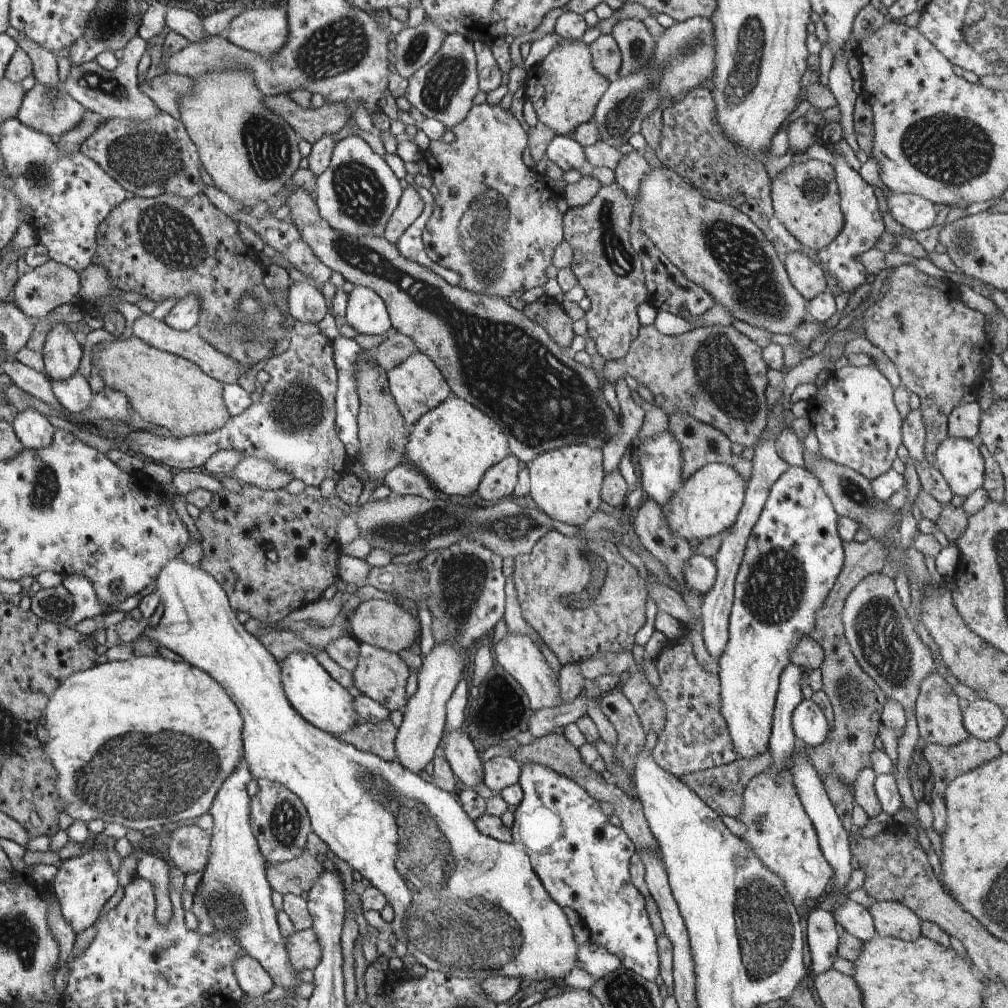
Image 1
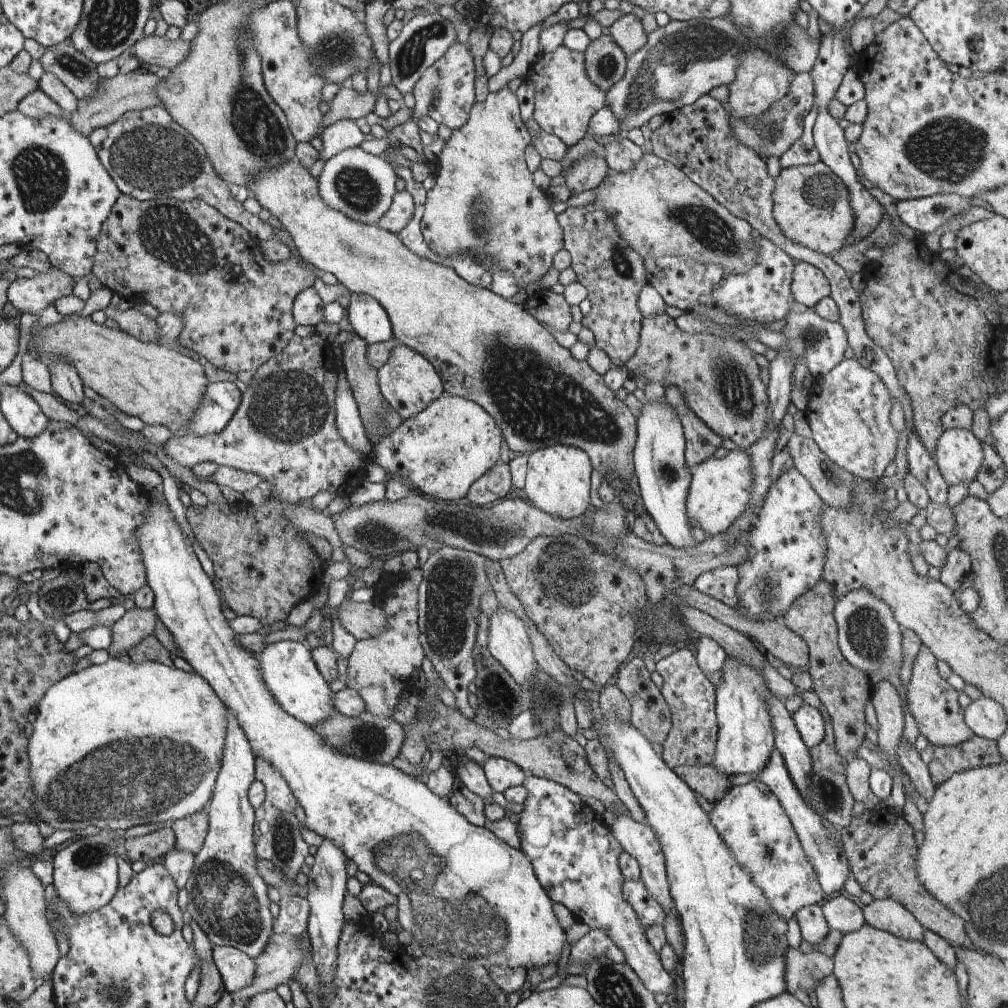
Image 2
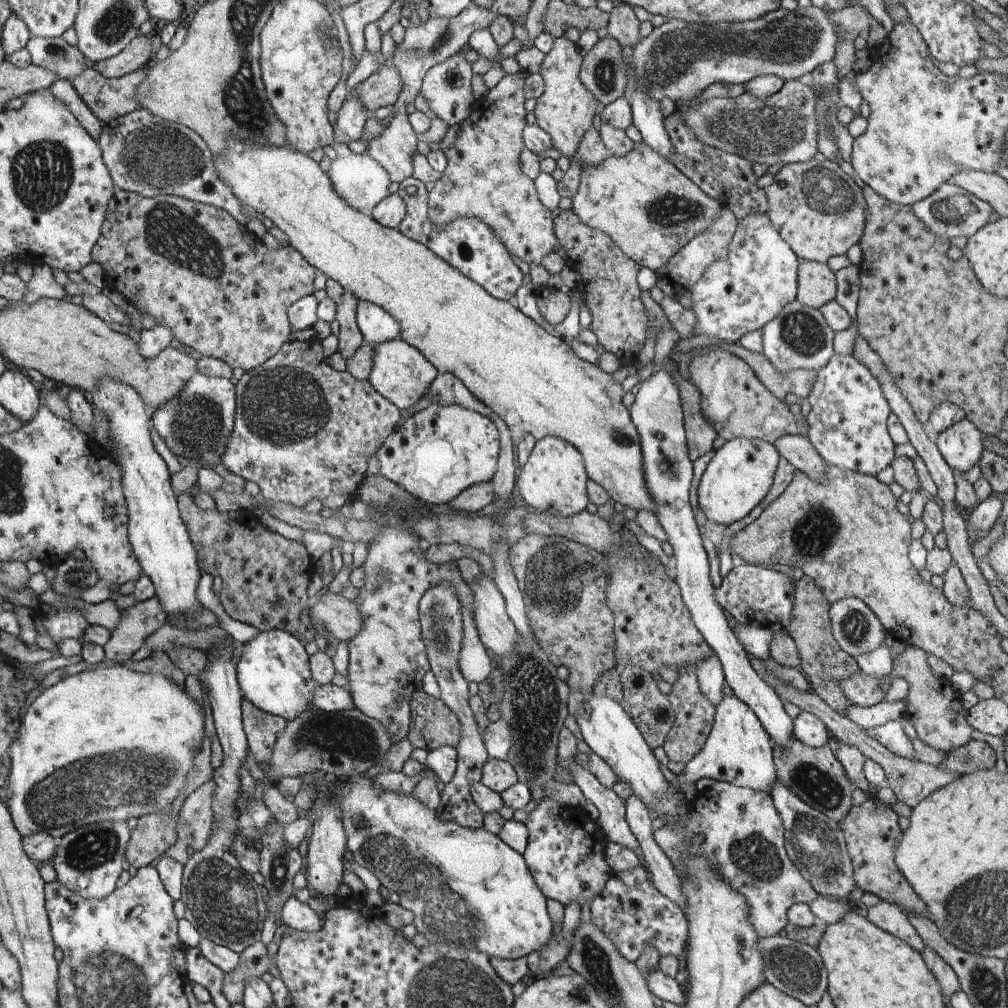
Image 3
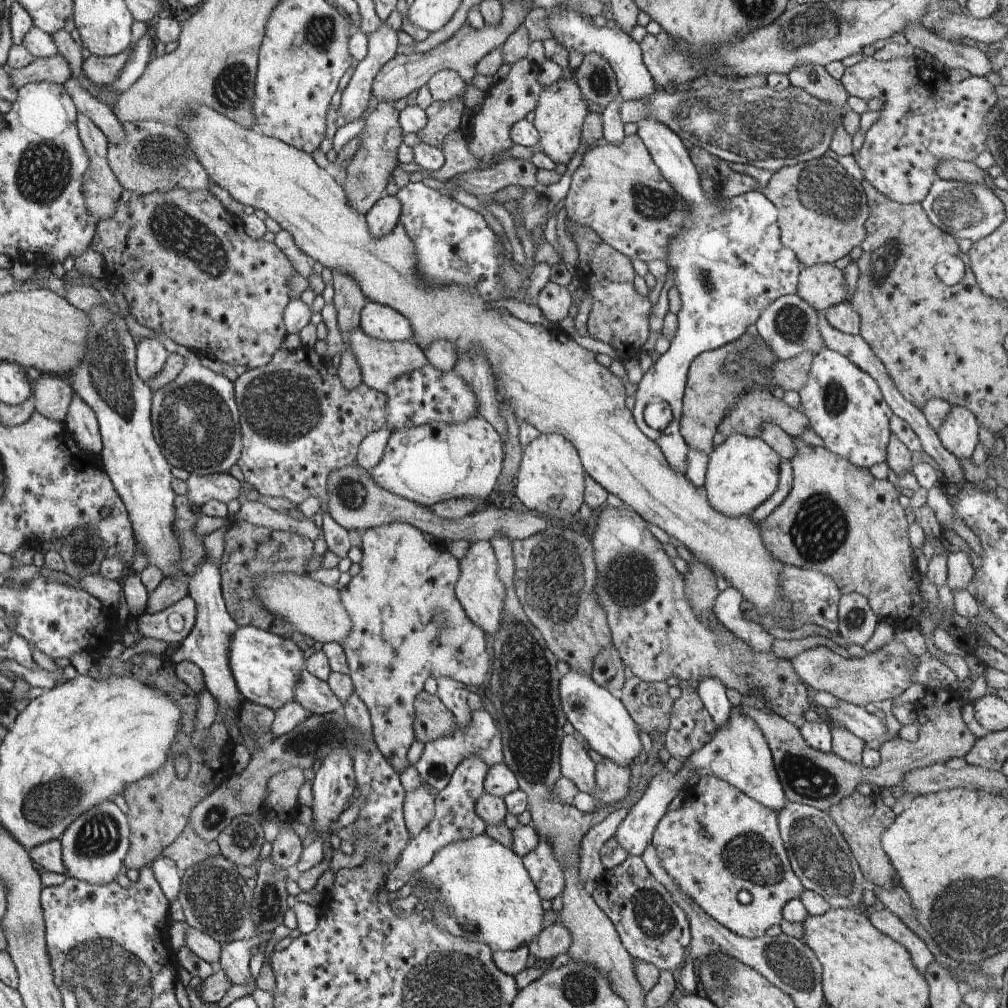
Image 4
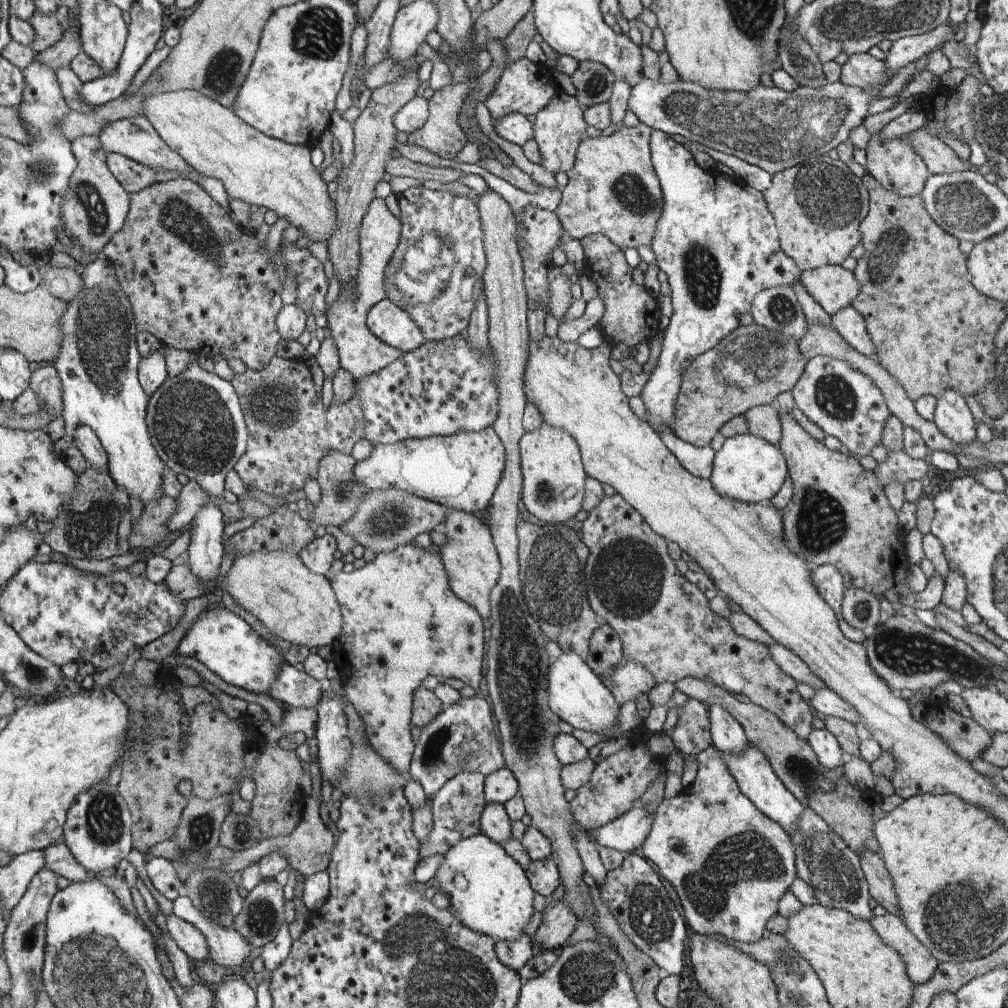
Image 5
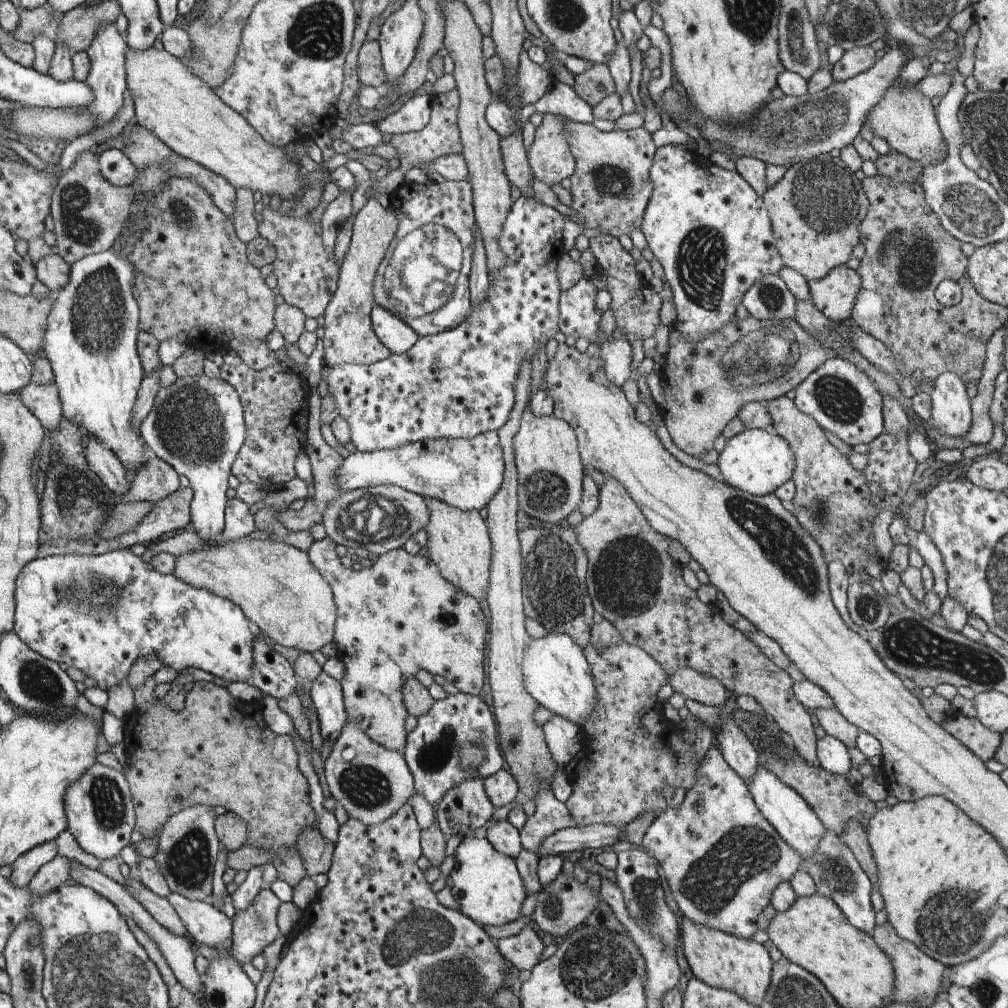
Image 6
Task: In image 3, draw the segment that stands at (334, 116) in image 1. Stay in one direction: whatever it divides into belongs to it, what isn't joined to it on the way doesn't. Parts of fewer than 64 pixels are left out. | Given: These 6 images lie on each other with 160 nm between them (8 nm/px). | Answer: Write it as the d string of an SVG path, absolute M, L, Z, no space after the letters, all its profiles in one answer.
M392 63L385 64L380 72L372 73L368 78L360 81L350 91L362 103L370 115L382 106L395 104L402 92L403 80Z

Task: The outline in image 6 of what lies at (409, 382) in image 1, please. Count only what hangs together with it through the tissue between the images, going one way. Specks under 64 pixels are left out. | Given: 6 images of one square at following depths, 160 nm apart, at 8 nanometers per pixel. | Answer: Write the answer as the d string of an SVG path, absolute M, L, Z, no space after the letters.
M372 196L356 214L352 222L352 235L343 264L339 268L338 288L330 306L323 314L325 318L323 344L325 362L333 367L342 363L355 365L371 365L387 359L391 349L374 334L371 324L372 306L374 306L374 276L378 265L382 262L388 245L395 238L398 230L398 217L390 208L378 203L377 196Z

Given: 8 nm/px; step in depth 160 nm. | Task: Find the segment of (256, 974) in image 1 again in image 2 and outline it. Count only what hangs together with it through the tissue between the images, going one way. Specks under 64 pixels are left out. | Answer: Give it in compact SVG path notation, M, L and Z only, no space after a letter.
M213 945L213 962L221 974L224 990L229 993L235 993L255 982L255 960L239 948Z

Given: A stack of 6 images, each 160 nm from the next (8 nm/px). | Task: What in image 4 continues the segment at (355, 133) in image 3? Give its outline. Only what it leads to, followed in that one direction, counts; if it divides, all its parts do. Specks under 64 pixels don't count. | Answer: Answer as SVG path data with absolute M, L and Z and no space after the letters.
M382 23L379 29L369 34L367 54L359 59L359 63L343 90L339 114L347 123L354 122L365 116L369 111L371 86L377 72L391 59L394 58L398 46L397 30L388 28Z

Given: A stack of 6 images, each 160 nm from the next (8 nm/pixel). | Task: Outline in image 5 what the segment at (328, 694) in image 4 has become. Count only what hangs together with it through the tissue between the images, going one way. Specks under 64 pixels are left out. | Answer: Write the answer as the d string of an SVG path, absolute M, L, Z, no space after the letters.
M284 662L279 675L269 688L268 694L284 702L284 706L316 708L323 695L322 682L310 676L305 670L297 670Z

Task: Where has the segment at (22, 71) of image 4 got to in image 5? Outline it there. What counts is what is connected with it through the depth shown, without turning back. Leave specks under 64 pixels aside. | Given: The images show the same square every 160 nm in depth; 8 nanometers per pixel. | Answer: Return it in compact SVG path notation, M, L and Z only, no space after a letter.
M72 28L64 31L63 37L55 45L43 49L39 53L35 53L35 60L39 63L43 62L46 66L50 66L50 68L55 70L55 72L59 68L70 66L71 61L73 61L76 58L76 55L78 55L82 50L82 40L80 39L80 34L79 37L76 38L76 31L78 32L78 29Z

